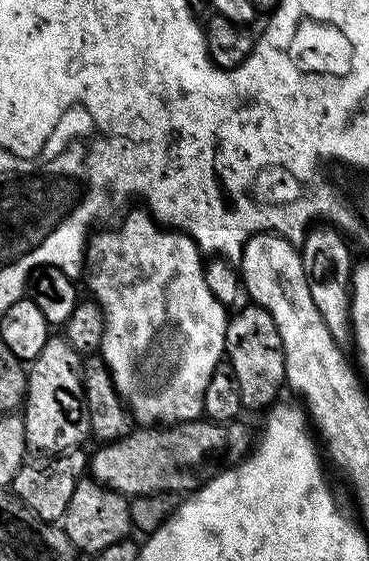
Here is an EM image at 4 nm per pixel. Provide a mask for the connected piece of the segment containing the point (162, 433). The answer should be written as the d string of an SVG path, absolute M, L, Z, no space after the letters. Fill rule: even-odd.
M205 419L137 427L127 434L126 439L133 441L133 449L129 449L125 457L121 457L125 437L102 444L101 450L91 457L92 480L117 495L128 495L133 499L146 495L181 495L184 489L198 488L223 468L222 465L205 465L205 461L201 461L201 457L205 457ZM121 461L125 461L125 465L121 465Z

